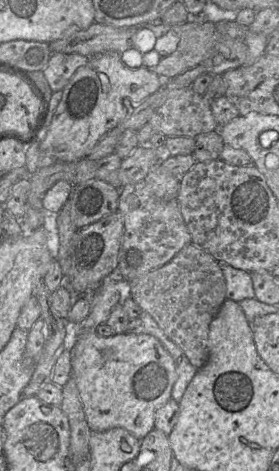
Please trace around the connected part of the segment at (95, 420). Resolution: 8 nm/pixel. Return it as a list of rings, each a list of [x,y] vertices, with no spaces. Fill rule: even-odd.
[[[97,332],[80,335],[71,350],[72,374],[91,431],[122,428],[142,440],[153,428],[157,411],[171,398],[177,361],[150,334],[116,334],[101,337]]]

